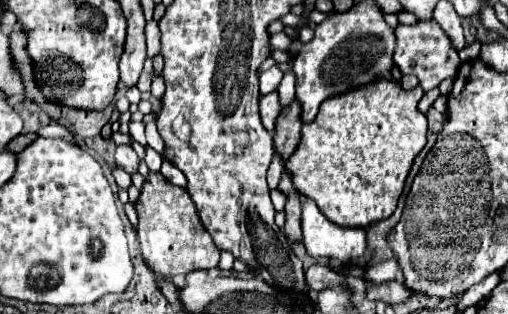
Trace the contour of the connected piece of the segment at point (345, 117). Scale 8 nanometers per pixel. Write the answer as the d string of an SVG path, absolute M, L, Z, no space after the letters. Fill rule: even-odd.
M378 79L348 93L328 97L320 105L316 119L302 125L300 143L296 151L286 159L284 169L292 177L294 187L306 197L314 199L320 211L332 223L342 227L368 227L370 223L390 217L404 189L404 181L412 167L412 161L426 145L426 117L418 111L418 101L422 99L422 95L422 87L406 91L398 81ZM316 125L330 133L316 133Z

